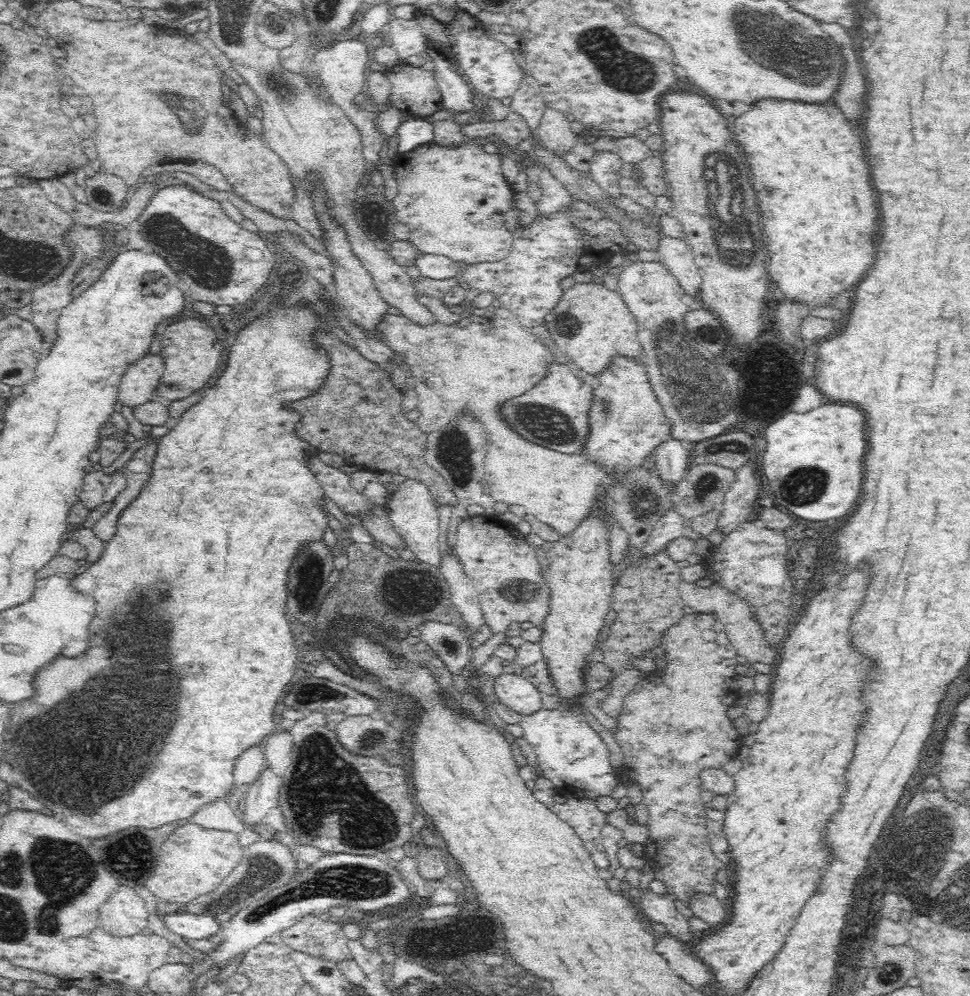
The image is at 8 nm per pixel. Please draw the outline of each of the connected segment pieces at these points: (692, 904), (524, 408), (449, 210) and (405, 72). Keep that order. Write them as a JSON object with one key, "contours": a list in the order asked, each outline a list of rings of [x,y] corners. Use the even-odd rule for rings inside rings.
{"contours":[[[[709,890],[687,896],[688,905],[693,916],[709,922],[709,924],[724,924],[730,918],[728,903],[717,899]]],[[[554,362],[548,371],[548,376],[542,378],[528,392],[503,402],[504,408],[500,408],[500,412],[520,436],[545,447],[548,444],[548,448],[560,452],[576,452],[584,444],[586,440],[584,436],[590,430],[588,410],[592,406],[592,398],[594,396],[591,385],[582,382],[568,366]]],[[[474,142],[456,148],[427,143],[410,152],[398,153],[398,158],[392,162],[398,192],[391,206],[396,222],[411,230],[408,241],[424,253],[444,255],[456,262],[472,264],[503,259],[509,253],[512,234],[508,232],[502,214],[510,208],[515,191],[504,178],[500,160],[499,155],[485,152],[483,146]]],[[[396,62],[386,69],[390,82],[390,103],[398,111],[413,117],[425,117],[443,110],[440,88],[431,71]]]]}

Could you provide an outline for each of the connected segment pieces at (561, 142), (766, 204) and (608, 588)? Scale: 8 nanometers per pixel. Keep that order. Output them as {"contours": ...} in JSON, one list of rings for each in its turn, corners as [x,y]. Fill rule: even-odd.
{"contours":[[[[554,109],[544,110],[540,123],[536,128],[532,128],[532,134],[540,137],[544,148],[562,157],[570,153],[577,144],[577,138],[570,128],[570,120],[567,120],[562,112]]],[[[764,100],[754,104],[748,112],[744,112],[742,116],[738,116],[732,127],[729,128],[737,142],[742,154],[746,155],[746,162],[749,166],[749,180],[754,188],[758,202],[758,214],[762,216],[762,247],[765,249],[765,268],[767,276],[774,282],[774,286],[782,292],[782,296],[790,302],[796,304],[804,304],[812,309],[827,306],[831,300],[834,300],[842,290],[848,290],[854,282],[858,282],[864,272],[872,266],[874,262],[874,232],[876,232],[876,218],[878,218],[878,210],[876,210],[876,194],[870,186],[870,174],[868,174],[868,164],[866,164],[866,156],[860,144],[860,138],[852,134],[850,123],[844,118],[844,115],[836,108],[834,103],[826,103],[822,105],[810,105],[804,102],[780,102],[780,100]]],[[[594,512],[569,535],[547,544],[548,566],[544,576],[550,590],[548,614],[544,616],[537,643],[556,690],[554,700],[558,700],[558,704],[570,714],[586,712],[586,707],[580,706],[580,696],[590,691],[584,681],[585,669],[610,610],[615,586],[612,576],[615,565],[610,560],[610,532],[608,526],[603,526],[601,512]]]]}

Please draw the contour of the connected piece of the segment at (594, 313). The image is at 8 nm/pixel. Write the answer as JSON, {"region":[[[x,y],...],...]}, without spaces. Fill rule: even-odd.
{"region":[[[601,280],[590,284],[575,284],[566,290],[559,298],[558,306],[544,318],[544,326],[547,328],[545,341],[550,347],[562,350],[570,358],[570,362],[580,366],[580,369],[588,374],[597,376],[599,373],[603,373],[610,367],[616,356],[636,359],[640,354],[641,344],[637,339],[635,318],[619,294],[613,288],[603,284]]]}

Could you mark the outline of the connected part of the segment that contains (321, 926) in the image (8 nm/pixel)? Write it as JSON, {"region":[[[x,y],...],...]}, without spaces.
{"region":[[[312,913],[296,921],[296,924],[288,930],[282,931],[283,945],[314,955],[326,955],[326,957],[337,962],[344,961],[347,958],[352,959],[347,945],[349,939],[340,926],[342,924],[334,924],[334,920],[329,915]]]}

